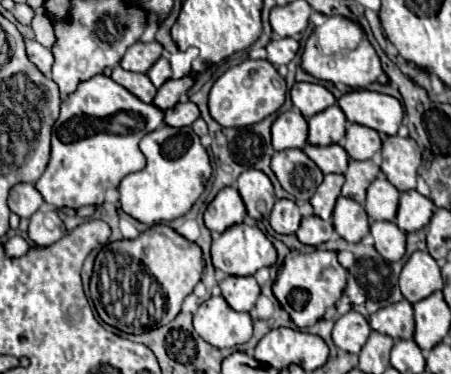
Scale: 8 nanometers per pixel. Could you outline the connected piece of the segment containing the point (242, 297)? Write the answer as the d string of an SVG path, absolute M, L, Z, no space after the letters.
M226 277L220 283L220 289L234 311L250 311L260 295L260 285L254 277Z

